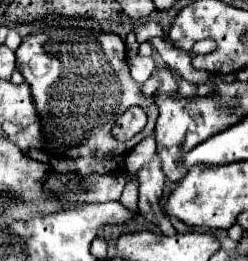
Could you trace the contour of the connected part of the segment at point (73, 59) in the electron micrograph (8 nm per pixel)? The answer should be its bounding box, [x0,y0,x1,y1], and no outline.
[17,29,157,175]

